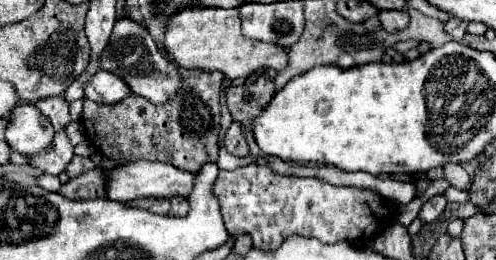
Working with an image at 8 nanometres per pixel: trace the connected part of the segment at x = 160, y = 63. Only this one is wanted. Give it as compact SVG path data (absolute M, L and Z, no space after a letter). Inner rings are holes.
M129 18L115 22L109 44L99 54L99 66L111 74L117 74L133 94L143 96L153 104L163 104L169 100L169 96L175 96L177 84L181 84L181 76L177 76L177 70L159 54L149 32Z

